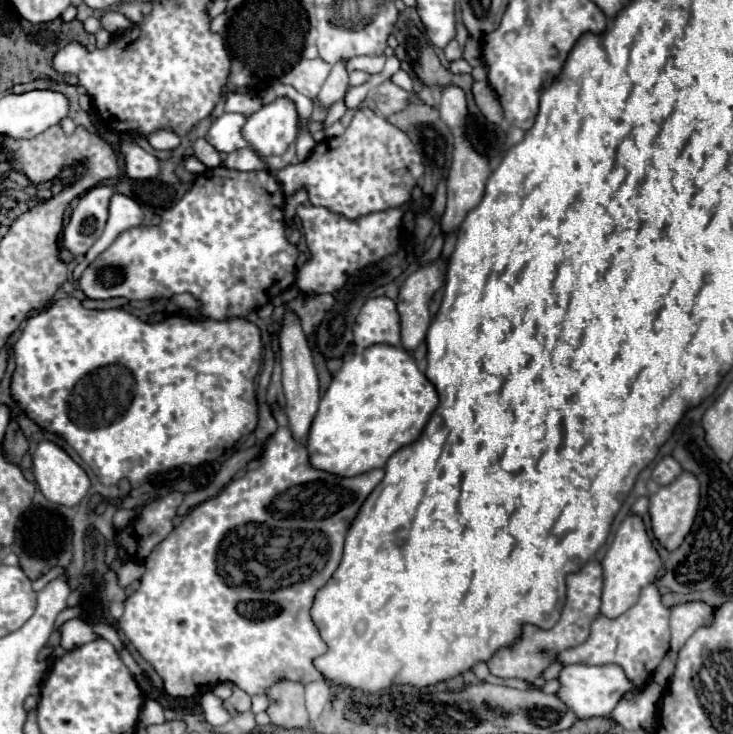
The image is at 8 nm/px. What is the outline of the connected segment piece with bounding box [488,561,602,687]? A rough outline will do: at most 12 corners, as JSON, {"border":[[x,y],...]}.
{"border":[[602,563],[568,575],[560,621],[524,625],[492,675],[544,687],[542,673],[590,637],[600,615]]}

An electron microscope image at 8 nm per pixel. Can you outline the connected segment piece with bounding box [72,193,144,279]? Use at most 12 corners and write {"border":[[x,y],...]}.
{"border":[[114,193],[102,237],[76,265],[82,271],[126,229],[144,223],[144,206]]}

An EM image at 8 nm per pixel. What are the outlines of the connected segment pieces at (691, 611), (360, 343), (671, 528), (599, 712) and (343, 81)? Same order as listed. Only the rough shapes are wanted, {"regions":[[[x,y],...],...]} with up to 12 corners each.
{"regions":[[[700,601],[670,609],[672,649],[714,621]],[[368,299],[354,321],[354,345],[400,343],[396,303]],[[686,471],[650,495],[652,533],[668,553],[694,523],[700,485]],[[566,665],[558,697],[580,717],[614,711],[634,683],[618,665]],[[344,61],[332,65],[318,107],[328,109],[338,103],[348,89]]]}

